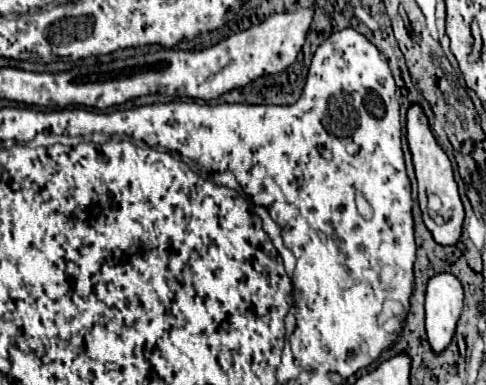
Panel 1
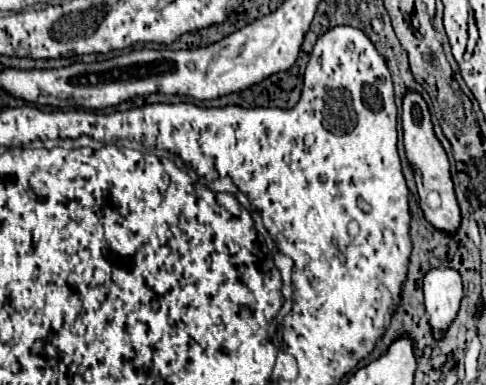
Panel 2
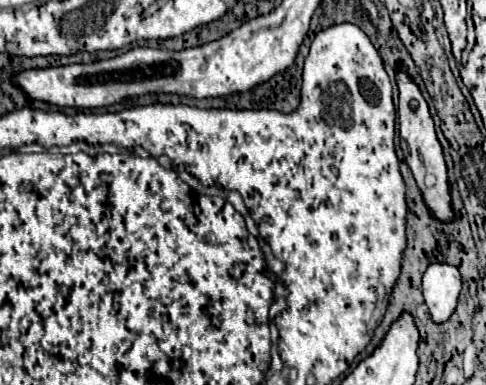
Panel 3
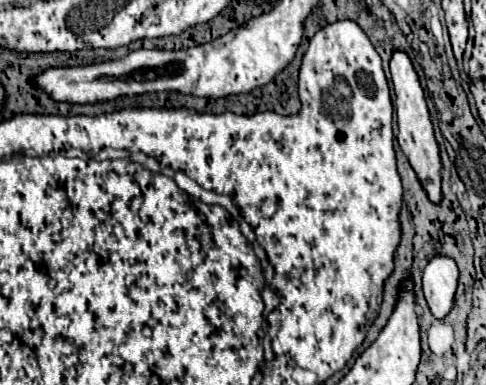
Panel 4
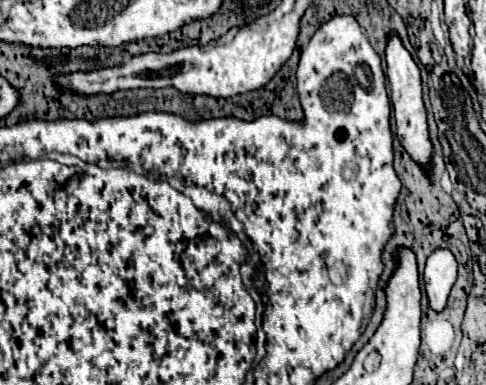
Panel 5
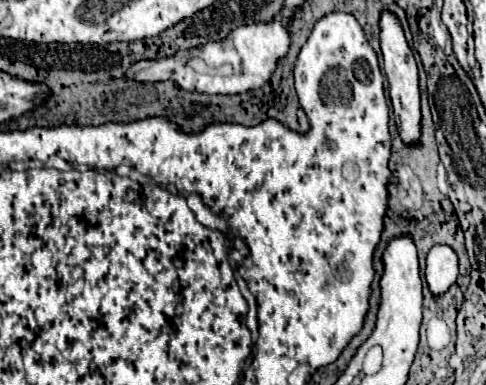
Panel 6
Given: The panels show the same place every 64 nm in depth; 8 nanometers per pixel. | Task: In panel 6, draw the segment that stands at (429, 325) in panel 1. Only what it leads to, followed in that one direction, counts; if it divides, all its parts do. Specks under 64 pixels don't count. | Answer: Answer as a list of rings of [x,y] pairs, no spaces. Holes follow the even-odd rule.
[[[436,244],[426,256],[426,282],[434,296],[444,294],[458,276],[458,256],[448,244]]]

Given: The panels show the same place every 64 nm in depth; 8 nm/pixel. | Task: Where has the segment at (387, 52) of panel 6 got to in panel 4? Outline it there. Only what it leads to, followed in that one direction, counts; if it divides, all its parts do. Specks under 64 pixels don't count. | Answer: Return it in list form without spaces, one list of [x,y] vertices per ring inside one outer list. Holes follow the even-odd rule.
[[[402,50],[392,52],[390,72],[392,72],[394,92],[396,92],[394,104],[396,104],[396,118],[398,118],[398,144],[400,144],[402,152],[406,154],[406,158],[410,160],[412,168],[416,170],[424,190],[428,192],[428,198],[432,202],[440,202],[440,198],[442,198],[442,194],[440,194],[440,168],[442,166],[440,166],[438,144],[434,140],[434,130],[432,130],[428,108],[426,108],[424,92],[420,86],[420,78],[418,78],[408,54]]]

